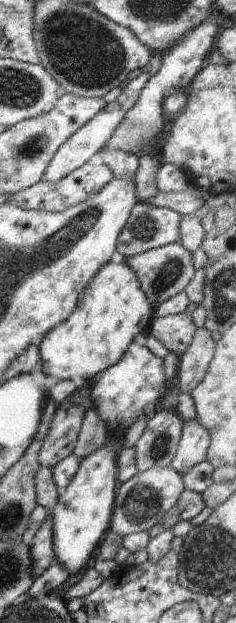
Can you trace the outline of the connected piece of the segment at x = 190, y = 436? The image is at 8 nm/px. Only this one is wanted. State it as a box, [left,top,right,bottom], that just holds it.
[170,418,211,475]

